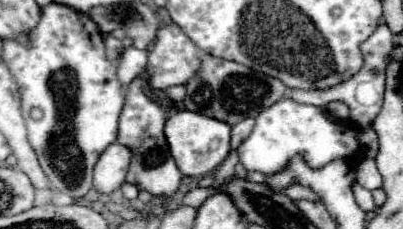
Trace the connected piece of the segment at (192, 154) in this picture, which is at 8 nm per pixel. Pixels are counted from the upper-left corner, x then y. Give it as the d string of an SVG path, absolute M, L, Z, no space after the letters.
M173 110L165 124L165 138L177 168L185 176L207 176L231 152L231 126L209 116L201 116L199 112Z

